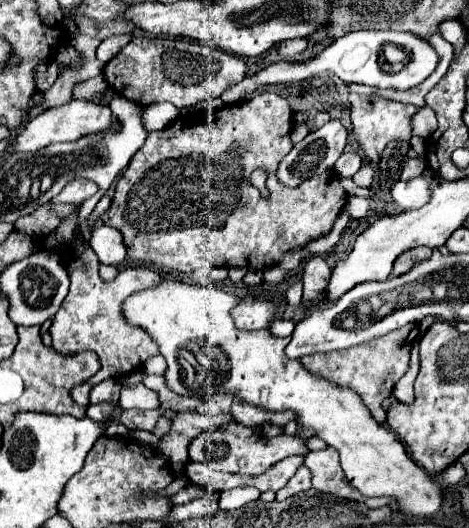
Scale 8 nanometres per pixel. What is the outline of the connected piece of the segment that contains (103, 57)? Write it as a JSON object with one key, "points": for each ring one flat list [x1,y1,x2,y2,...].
{"points":[[123,34,123,36,111,36,107,40,101,42,101,46,97,48,97,60,101,64,107,64,111,60,111,56,115,56,123,46,127,46,131,40,131,34]]}

